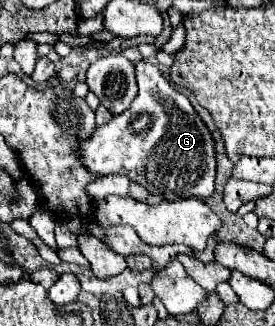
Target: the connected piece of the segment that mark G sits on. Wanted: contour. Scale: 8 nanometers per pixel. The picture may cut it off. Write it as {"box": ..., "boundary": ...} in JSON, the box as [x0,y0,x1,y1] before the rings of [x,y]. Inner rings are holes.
{"box":[80,60,216,202],"boundary":[[[140,60],[134,64],[134,70],[140,88],[138,98],[124,114],[114,116],[104,126],[98,126],[86,142],[80,142],[80,156],[84,160],[84,166],[94,174],[124,174],[132,182],[140,182],[140,158],[144,158],[144,188],[150,194],[160,194],[168,202],[176,198],[210,198],[214,194],[216,180],[216,150],[210,130],[192,108],[188,96],[174,90],[174,86],[162,76],[162,72],[154,64]]]}

